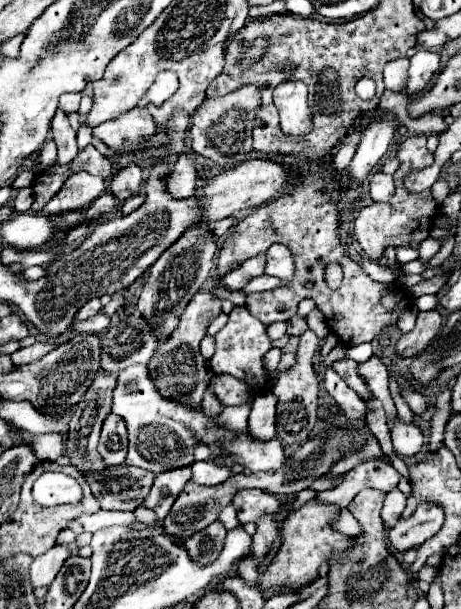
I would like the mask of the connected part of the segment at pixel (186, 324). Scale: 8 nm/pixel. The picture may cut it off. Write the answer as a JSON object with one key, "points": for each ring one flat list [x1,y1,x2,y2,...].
{"points":[[200,291,186,305,174,333,168,339,160,341,148,367,150,367,150,379,154,379,154,383,158,385,158,393,162,397,174,399,174,403,186,403,188,407,200,407,208,381,212,379,212,371,208,369,208,361,200,355,198,345,206,335,206,327,216,315,220,315,220,311,222,311,220,299,216,299,210,291]]}

